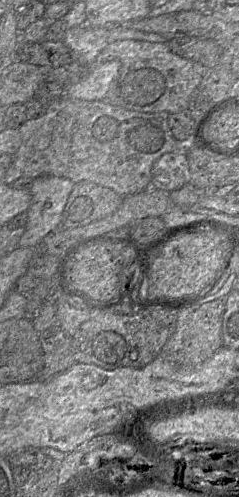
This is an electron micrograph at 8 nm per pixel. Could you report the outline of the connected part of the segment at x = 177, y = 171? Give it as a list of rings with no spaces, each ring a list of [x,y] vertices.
[[[183,149],[165,153],[153,165],[151,188],[168,193],[188,183],[188,160]]]

